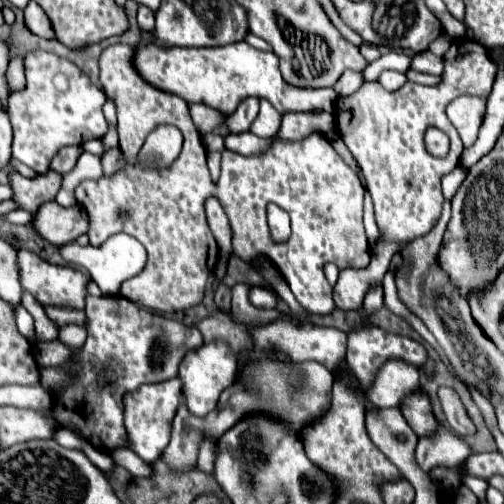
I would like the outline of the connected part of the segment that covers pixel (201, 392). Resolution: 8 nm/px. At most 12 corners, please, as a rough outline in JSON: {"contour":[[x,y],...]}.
{"contour":[[224,341],[188,351],[180,363],[190,413],[214,411],[238,361]]}

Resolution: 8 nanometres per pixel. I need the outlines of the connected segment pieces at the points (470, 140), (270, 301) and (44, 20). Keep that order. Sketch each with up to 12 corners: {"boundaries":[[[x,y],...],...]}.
{"boundaries":[[[458,97],[446,109],[464,147],[474,145],[486,101]],[[266,287],[250,289],[250,303],[258,309],[276,309],[280,299]],[[30,1],[24,9],[26,27],[40,37],[54,37],[44,9]]]}

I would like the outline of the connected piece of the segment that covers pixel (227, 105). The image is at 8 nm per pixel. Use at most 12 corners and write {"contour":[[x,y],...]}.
{"contour":[[140,43],[140,77],[232,115],[246,97],[280,113],[334,113],[334,89],[282,83],[278,57]]}

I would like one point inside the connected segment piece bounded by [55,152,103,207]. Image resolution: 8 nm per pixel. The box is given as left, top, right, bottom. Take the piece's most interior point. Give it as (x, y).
(89, 166)

